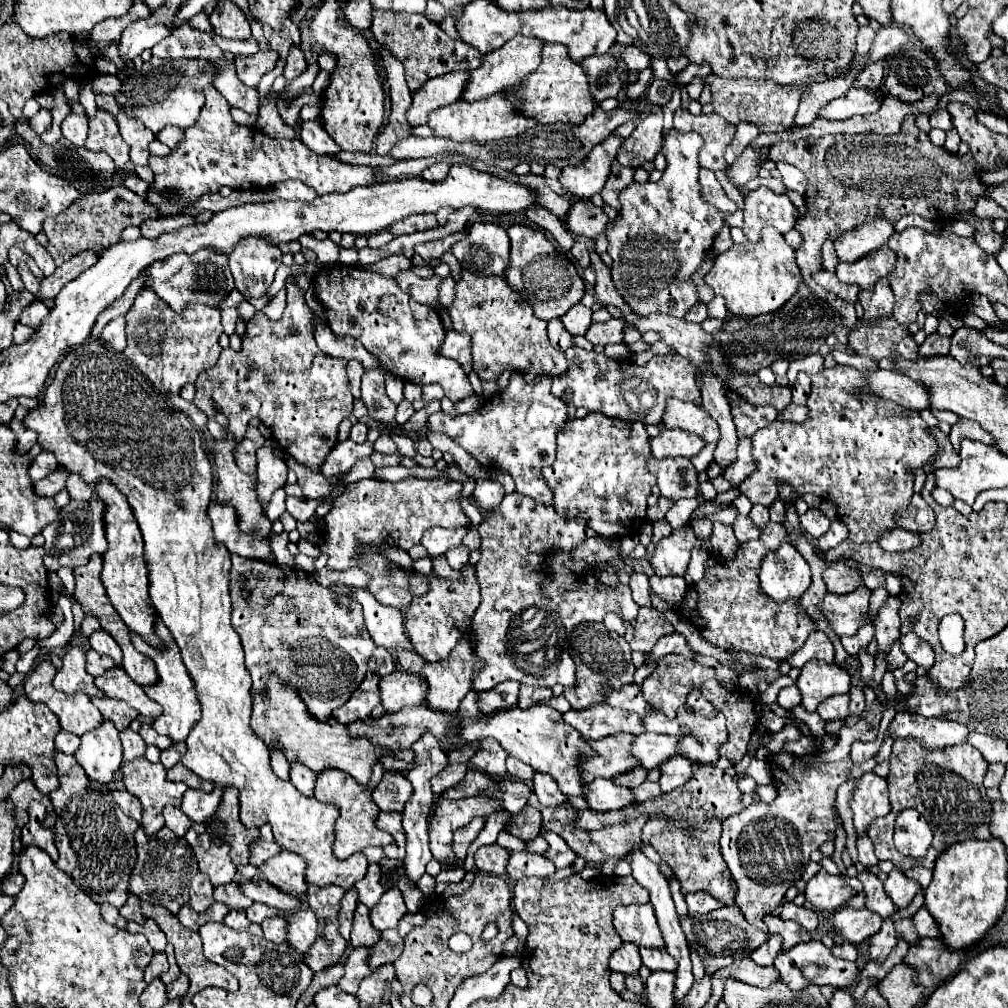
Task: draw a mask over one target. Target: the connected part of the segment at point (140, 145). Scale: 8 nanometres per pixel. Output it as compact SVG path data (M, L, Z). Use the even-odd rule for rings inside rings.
M120 111L116 115L118 119L118 127L120 127L120 135L122 139L130 145L130 159L136 165L146 165L148 163L148 145L156 139L154 133L150 129L144 127L144 123L140 119L130 119L124 111Z

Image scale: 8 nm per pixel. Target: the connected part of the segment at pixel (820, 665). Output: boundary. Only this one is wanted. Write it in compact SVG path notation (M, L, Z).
M808 661L802 667L796 687L802 693L802 707L814 713L824 699L850 691L850 675L826 661Z

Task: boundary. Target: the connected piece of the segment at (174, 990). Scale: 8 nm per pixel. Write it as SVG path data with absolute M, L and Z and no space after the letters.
M180 973L180 977L178 977L174 983L166 985L168 999L178 999L178 997L182 997L186 991L188 991L188 977L186 977L184 973Z

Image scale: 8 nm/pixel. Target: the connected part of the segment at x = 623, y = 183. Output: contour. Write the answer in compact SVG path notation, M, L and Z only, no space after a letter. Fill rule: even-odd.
M618 161L612 163L612 173L602 189L602 197L604 197L604 203L608 203L610 207L614 207L616 211L620 209L620 201L618 201L618 195L622 189L626 189L630 183L634 183L634 169L632 167L624 167L620 165Z

